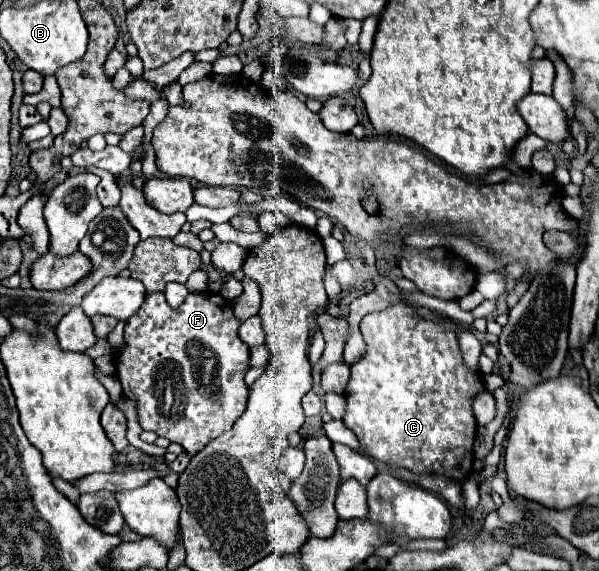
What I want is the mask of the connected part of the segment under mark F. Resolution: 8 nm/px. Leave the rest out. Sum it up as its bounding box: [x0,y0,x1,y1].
[117,292,249,454]

